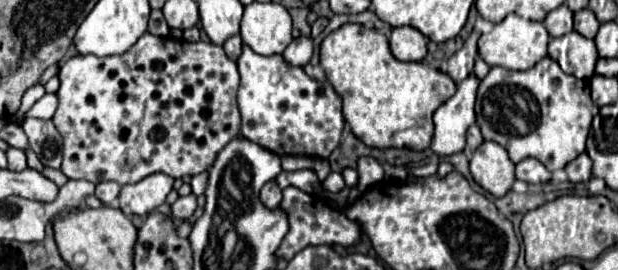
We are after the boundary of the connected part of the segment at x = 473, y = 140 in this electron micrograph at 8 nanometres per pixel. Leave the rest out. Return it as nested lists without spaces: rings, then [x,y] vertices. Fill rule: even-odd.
[[[473,124],[473,126],[469,128],[469,132],[467,132],[467,148],[475,152],[475,150],[477,150],[481,144],[483,144],[481,130],[479,130],[479,126],[477,126],[477,124]]]

